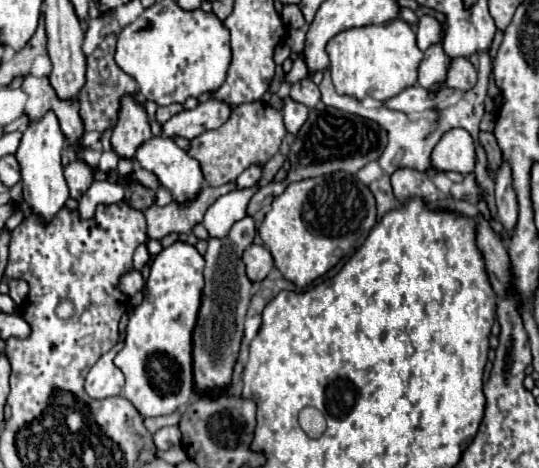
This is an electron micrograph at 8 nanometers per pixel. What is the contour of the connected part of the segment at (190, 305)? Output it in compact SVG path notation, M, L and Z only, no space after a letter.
M174 241L170 247L164 247L150 263L150 275L142 291L144 299L140 305L134 305L128 311L128 327L122 351L116 355L114 365L124 373L126 385L122 395L140 411L142 417L168 415L190 403L194 395L194 377L192 377L192 329L196 325L202 289L204 289L204 257L196 251L194 245Z

